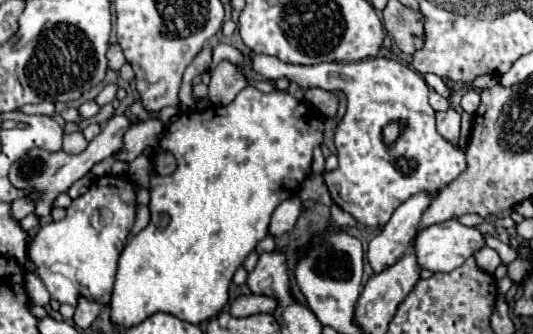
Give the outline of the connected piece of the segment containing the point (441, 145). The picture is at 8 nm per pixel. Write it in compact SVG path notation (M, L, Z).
M256 54L252 68L272 80L288 76L304 88L340 90L346 94L348 110L334 130L334 146L340 166L336 172L324 172L332 200L350 212L360 224L380 228L394 210L414 194L438 194L466 168L466 150L448 142L436 130L436 112L428 104L428 86L424 78L392 60L368 58L360 62L340 64L324 62L316 66L294 66L276 60L274 56Z

